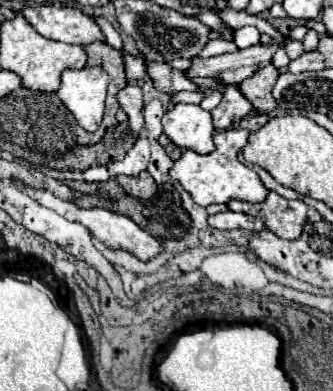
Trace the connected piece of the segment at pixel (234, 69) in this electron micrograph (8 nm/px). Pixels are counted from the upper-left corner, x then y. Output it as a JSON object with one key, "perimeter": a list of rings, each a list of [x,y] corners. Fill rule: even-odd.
{"perimeter":[[[272,41],[270,47],[264,45],[252,45],[248,49],[240,49],[236,53],[226,53],[218,57],[200,59],[194,57],[194,67],[186,71],[186,77],[220,77],[222,83],[242,83],[248,79],[256,69],[268,65],[272,61],[274,51],[278,45]]]}

